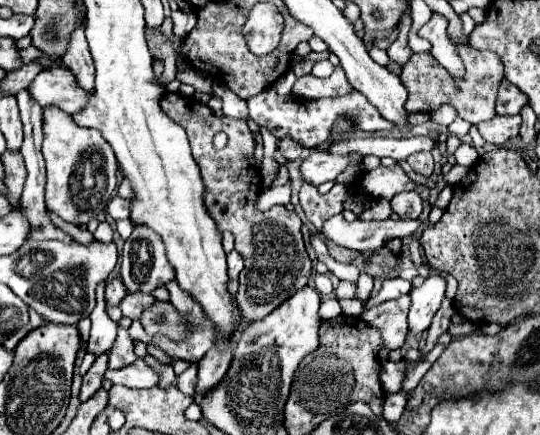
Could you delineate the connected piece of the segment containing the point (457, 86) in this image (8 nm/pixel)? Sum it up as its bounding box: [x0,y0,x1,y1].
[402,45,504,125]

